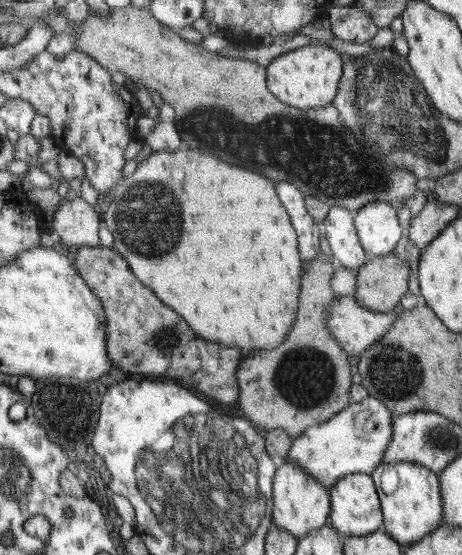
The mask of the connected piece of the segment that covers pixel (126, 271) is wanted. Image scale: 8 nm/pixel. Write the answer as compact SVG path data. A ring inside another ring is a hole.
M82 246L76 252L75 266L85 278L91 289L105 304L106 316L109 320L109 355L113 360L112 368L122 370L128 374L156 374L174 380L182 380L188 386L200 388L204 394L220 400L220 402L239 401L240 386L237 378L241 361L245 354L238 347L229 347L222 343L212 342L196 334L190 323L170 305L163 303L158 295L147 287L133 273L128 261L115 247Z

